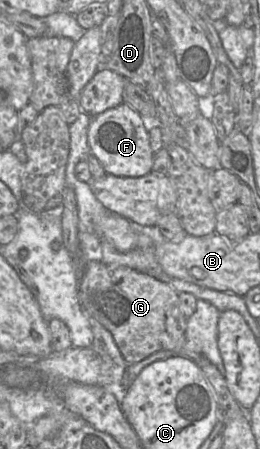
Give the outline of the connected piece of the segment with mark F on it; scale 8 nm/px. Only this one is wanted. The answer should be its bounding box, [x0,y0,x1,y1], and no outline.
[88,103,153,177]

